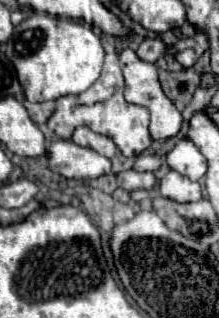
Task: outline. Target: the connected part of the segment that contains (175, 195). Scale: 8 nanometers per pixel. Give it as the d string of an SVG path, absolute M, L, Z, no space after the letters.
M169 170L159 180L159 194L173 202L195 202L195 200L203 198L199 182L191 182L189 178L181 176L175 170Z

